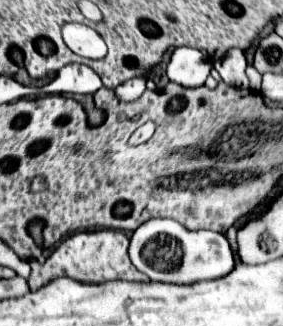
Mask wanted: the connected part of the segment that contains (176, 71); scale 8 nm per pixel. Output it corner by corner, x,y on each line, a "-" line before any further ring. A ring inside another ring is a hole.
176,48
170,56
166,70
170,82
182,84
186,88
204,86
210,74
210,62
196,48

